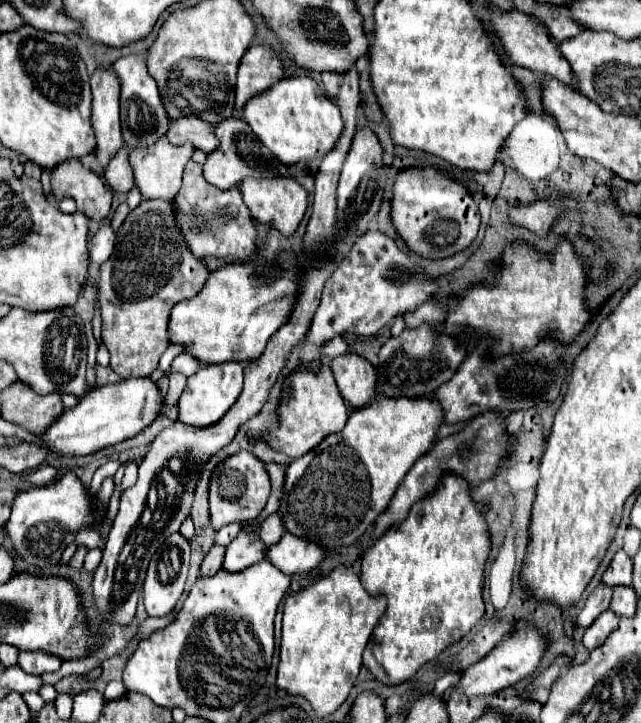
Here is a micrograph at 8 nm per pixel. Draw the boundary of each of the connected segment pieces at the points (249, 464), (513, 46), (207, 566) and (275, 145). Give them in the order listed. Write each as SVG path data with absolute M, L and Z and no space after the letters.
M241 451L237 455L227 457L213 473L211 485L209 485L209 501L211 501L211 523L215 529L221 529L223 525L235 523L235 521L251 521L255 519L267 503L267 497L271 493L271 481L269 473L265 469L265 463L261 463L253 453Z
M495 11L493 27L495 27L495 33L501 39L507 55L511 57L511 61L515 65L527 67L531 71L539 71L539 73L559 79L567 85L573 83L573 71L571 71L569 63L565 63L565 57L561 55L559 45L553 43L553 39L549 39L549 31L545 31L545 27L541 27L541 23L537 23L537 19L533 19L531 15L525 15L521 11L511 11L511 13Z
M213 545L211 551L207 553L203 565L201 565L201 575L213 575L217 571L221 571L221 563L223 563L223 555L225 555L225 547L223 545Z
M309 75L285 77L267 91L257 93L243 107L243 119L249 123L259 141L279 157L281 163L327 155L343 131L339 107L323 95L317 81Z

